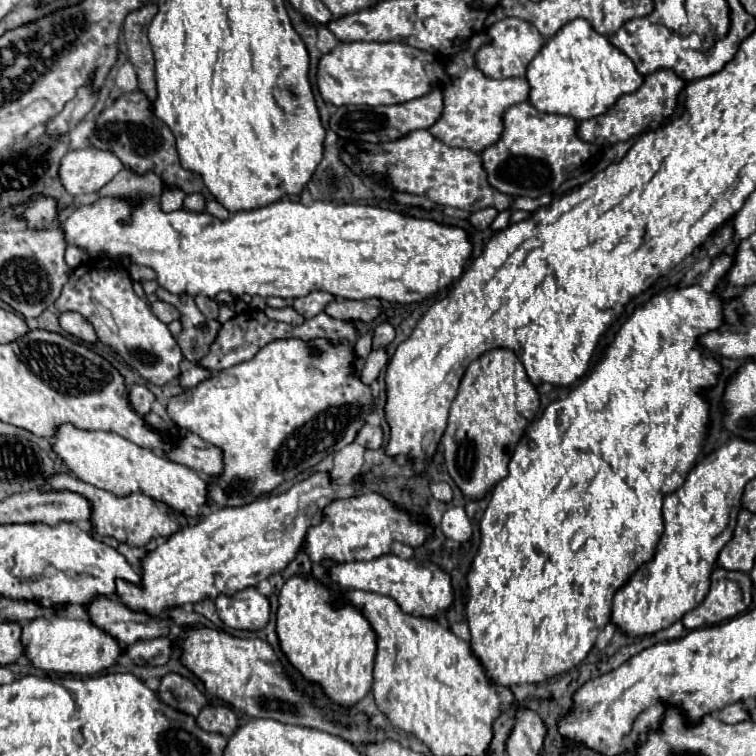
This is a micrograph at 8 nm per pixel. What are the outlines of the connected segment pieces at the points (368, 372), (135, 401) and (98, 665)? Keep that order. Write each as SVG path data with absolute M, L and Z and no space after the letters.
M385 349L371 351L369 357L367 357L367 363L365 363L363 371L361 371L361 381L363 381L365 385L371 385L371 383L377 379L379 371L381 371L385 365L387 365L387 353L385 353Z
M133 385L129 389L127 397L129 397L129 403L131 403L133 411L139 413L139 415L145 415L147 411L151 411L151 403L155 401L155 395L143 385Z
M47 615L21 625L21 645L33 667L55 673L71 675L95 675L111 667L121 655L121 645L111 639L105 631L95 627L89 619L75 621L59 615Z

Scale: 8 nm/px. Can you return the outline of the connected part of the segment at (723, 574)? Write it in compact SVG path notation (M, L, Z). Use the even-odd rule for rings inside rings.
M715 567L711 573L711 589L703 603L689 611L681 621L685 629L709 627L743 613L751 603L751 577L741 571L725 571Z

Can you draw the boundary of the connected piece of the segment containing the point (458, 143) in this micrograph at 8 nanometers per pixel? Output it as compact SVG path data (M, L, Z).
M481 31L475 33L467 49L459 51L445 67L445 75L451 79L449 85L443 87L443 111L441 117L429 127L429 133L451 147L465 147L475 153L493 145L503 133L503 113L507 107L515 103L527 101L527 83L521 79L491 79L485 77L475 65L475 51L489 43L489 37Z

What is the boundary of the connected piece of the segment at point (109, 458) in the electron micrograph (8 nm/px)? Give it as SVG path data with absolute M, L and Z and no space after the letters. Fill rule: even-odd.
M63 423L53 435L51 449L81 481L115 495L129 495L135 491L145 493L157 501L171 505L175 511L191 519L207 507L207 503L203 503L203 499L207 499L207 481L203 477L199 477L189 467L169 461L163 455L155 455L151 449L127 441L117 433L85 431L73 427L71 423Z

